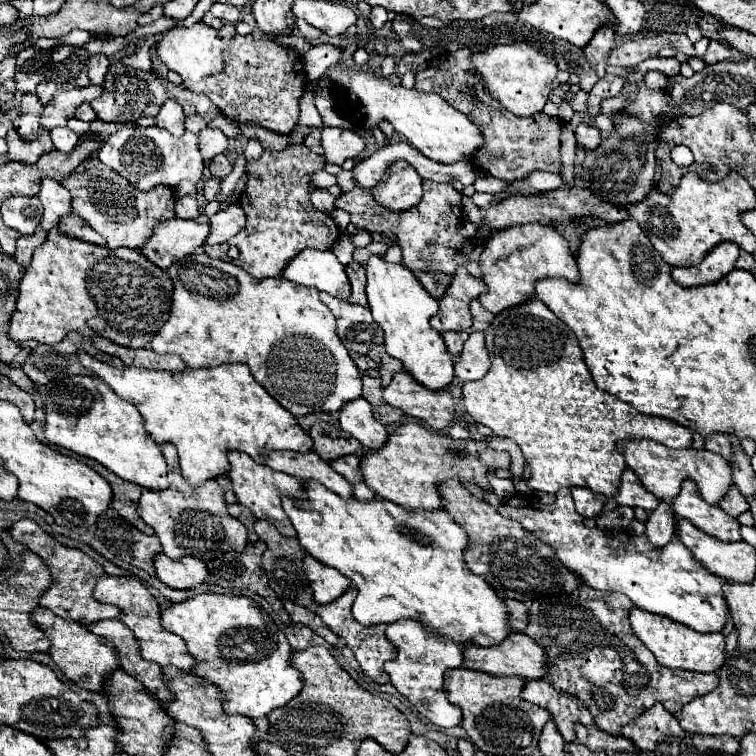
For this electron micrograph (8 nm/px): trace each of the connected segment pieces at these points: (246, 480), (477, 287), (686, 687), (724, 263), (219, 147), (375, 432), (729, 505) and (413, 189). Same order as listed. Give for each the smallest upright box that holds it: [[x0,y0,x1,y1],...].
[[228,451,302,537],[430,267,486,331],[526,585,718,735],[672,243,740,287],[198,127,228,161],[340,397,388,449],[718,485,750,517],[372,165,422,211]]

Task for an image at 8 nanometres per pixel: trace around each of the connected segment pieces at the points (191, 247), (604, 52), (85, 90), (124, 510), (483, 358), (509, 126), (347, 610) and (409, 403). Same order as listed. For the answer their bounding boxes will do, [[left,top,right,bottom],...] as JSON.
[[140,219,208,269],[584,25,616,77],[42,85,102,131],[78,457,154,533],[454,331,490,383],[416,49,562,181],[314,587,396,683],[384,369,454,429]]

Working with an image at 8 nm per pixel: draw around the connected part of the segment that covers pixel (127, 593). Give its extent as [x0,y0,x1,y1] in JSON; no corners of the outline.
[94,575,194,673]

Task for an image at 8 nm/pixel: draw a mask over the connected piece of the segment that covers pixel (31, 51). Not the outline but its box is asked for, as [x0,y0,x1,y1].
[16,47,52,93]

